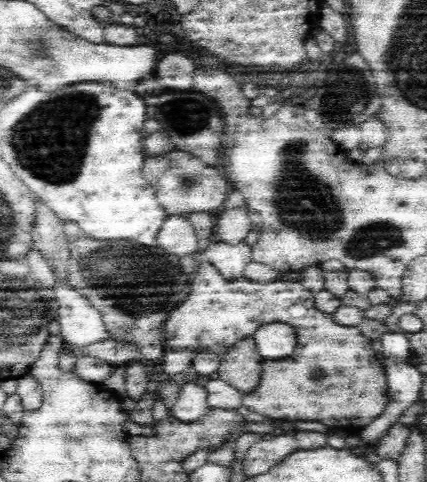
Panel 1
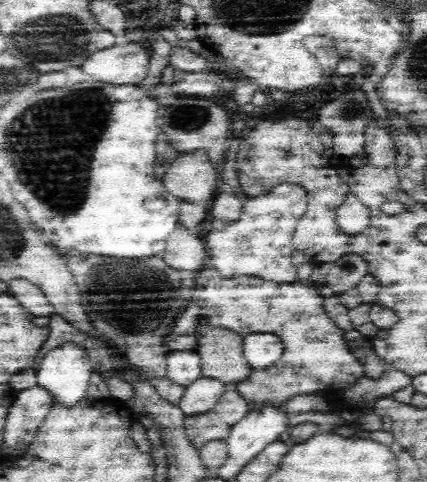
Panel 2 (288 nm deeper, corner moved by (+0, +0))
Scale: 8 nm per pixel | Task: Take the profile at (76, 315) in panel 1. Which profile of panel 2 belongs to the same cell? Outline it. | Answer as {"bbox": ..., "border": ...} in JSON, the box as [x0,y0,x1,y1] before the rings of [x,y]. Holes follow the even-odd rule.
{"bbox":[36,344,90,410],"border":[[[60,344],[58,348],[50,350],[44,358],[42,364],[36,366],[36,374],[38,374],[38,386],[44,388],[52,400],[54,410],[56,408],[74,408],[80,402],[84,402],[88,398],[86,390],[88,390],[88,380],[90,380],[90,358],[88,352],[84,348],[80,348],[78,344]]]}

